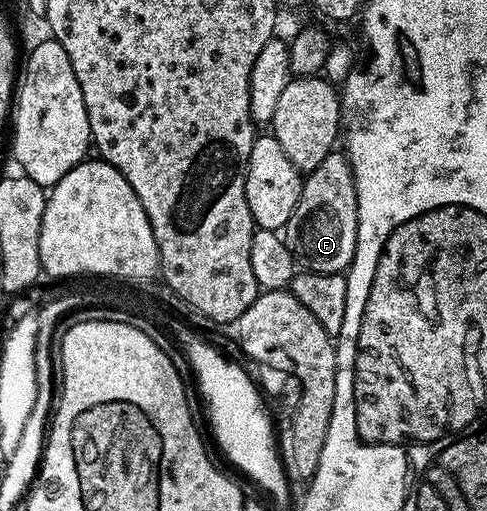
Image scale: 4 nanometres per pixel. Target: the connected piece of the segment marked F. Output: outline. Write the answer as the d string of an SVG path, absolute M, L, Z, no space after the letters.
M341 150L331 151L324 161L320 161L320 165L316 165L316 169L303 178L302 192L296 201L296 209L292 209L292 217L288 217L286 222L284 238L295 260L307 271L340 275L349 268L358 240L358 194L352 177L352 165Z

